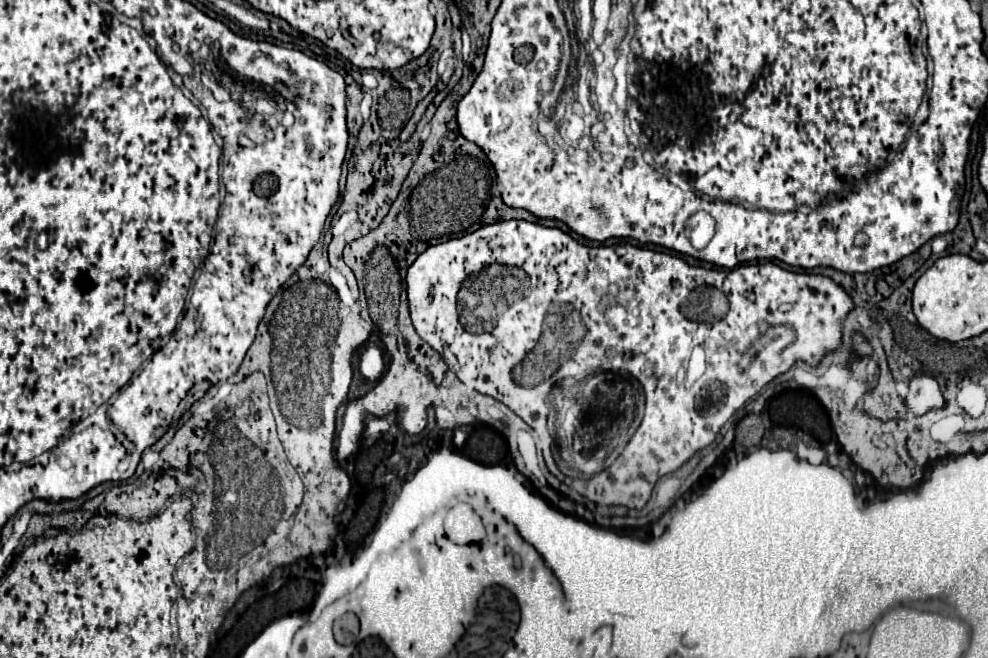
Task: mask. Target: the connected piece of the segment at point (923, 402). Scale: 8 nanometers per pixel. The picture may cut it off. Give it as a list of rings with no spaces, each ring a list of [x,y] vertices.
[[[917,373],[909,382],[909,393],[903,403],[909,415],[921,417],[933,409],[941,409],[945,405],[945,399],[935,377]]]

